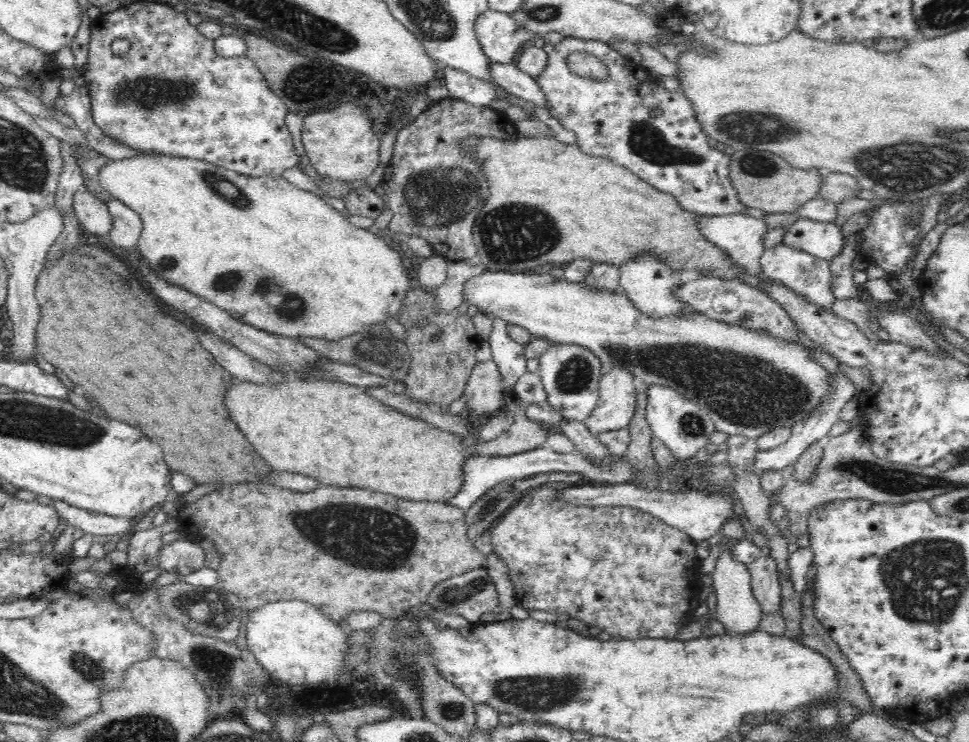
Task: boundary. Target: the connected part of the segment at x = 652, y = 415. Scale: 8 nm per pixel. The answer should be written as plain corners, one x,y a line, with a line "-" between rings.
650,386
649,404
646,410
653,438
663,442
676,461
695,460
696,454
710,446
710,436
716,432
715,424
708,412
694,402
686,400
670,388

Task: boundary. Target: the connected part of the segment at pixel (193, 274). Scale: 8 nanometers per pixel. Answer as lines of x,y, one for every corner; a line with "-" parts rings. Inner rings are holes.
164,154
161,156
138,156
138,158
130,158
130,160
108,159
100,168
98,178
102,188
112,194
114,199
122,201
142,217
143,230
137,242
137,249
155,276
165,280
171,286
177,286
181,290
228,311
238,321
250,324
257,330
296,339
310,336
310,338
322,338
322,341
328,341
328,343
338,343
343,339
360,335
374,328
374,326
384,326
388,320
398,320
400,322
401,318
404,317
406,320
410,315
409,308
404,302
415,280
406,274
402,254
398,254
400,250
394,246
388,246
385,237
378,236
365,228
352,226
352,223
334,207
328,205
312,192
297,188
284,179
282,175
248,176
205,160
-
216,178
226,180
226,182
218,183
218,190
214,188
-
234,198
240,200
240,202
236,202
236,204
228,202
228,200
232,201
-
242,226
246,226
254,236
242,236

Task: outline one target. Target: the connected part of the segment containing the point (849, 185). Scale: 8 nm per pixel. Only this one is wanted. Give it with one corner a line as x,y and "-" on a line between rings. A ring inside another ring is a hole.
825,172
824,184
820,188
819,197
838,205
846,200
858,198
860,190
862,190
862,185
852,175

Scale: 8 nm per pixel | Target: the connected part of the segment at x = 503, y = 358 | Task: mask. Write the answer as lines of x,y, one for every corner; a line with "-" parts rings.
500,317
493,321
489,343
493,359
501,369
507,389
515,388
517,380
527,372
527,359
524,345
515,342
508,333
509,323

